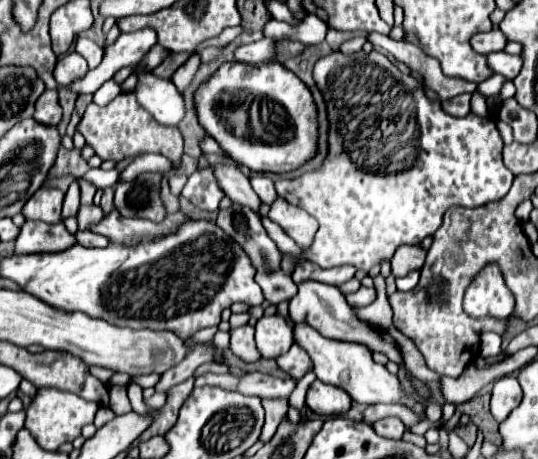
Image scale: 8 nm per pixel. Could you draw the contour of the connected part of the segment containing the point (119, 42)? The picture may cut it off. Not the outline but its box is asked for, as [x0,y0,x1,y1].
[64,29,156,95]

